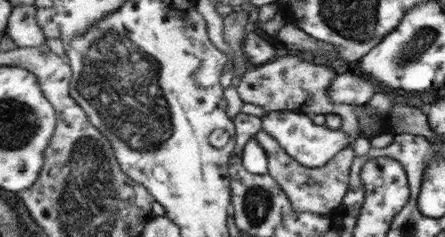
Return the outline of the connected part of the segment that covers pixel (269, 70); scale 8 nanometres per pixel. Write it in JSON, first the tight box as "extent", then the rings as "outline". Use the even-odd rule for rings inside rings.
{"extent":[236,53,358,136],"outline":[[[284,53],[271,62],[248,69],[242,74],[236,93],[243,103],[249,102],[261,106],[265,113],[275,111],[293,111],[313,116],[316,114],[338,114],[341,117],[340,130],[347,136],[358,136],[358,122],[353,105],[333,104],[326,96],[330,80],[337,75],[330,67],[315,65],[309,57],[296,53]]]}

